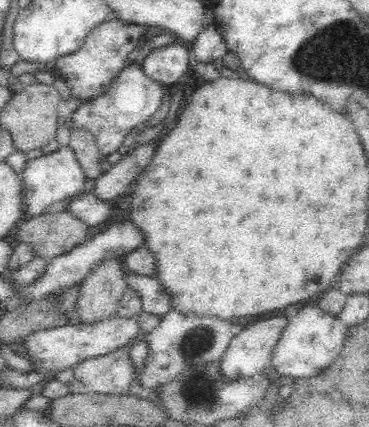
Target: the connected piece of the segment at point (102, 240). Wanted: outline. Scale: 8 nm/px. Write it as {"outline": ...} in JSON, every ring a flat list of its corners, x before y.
{"outline":[[132,220,124,223,116,223,110,226,104,233,100,233,94,236,93,239,86,241,76,247,71,253,66,253,61,257,49,261,48,270,46,275,40,281,32,285,24,287,21,291,21,299,26,298,39,298,46,292,52,290,58,290,60,287,68,288,75,286,86,275,88,268,102,258,108,256,124,256,130,254,132,251,139,250,140,248,147,247,149,245,149,237,142,227,138,226,136,222]]}

